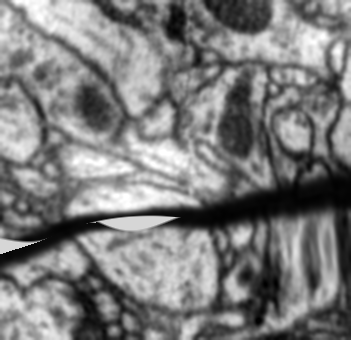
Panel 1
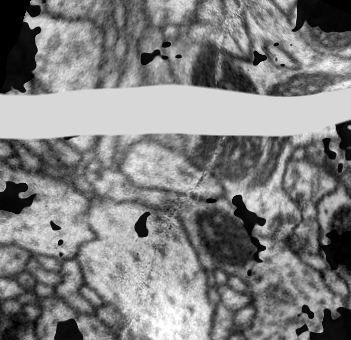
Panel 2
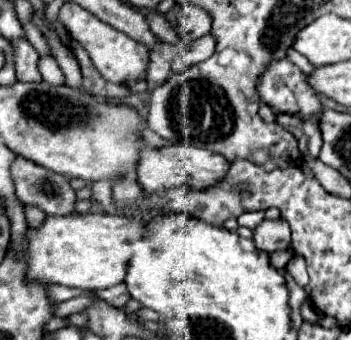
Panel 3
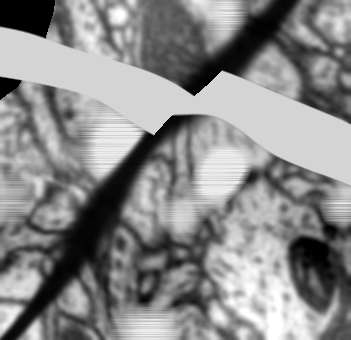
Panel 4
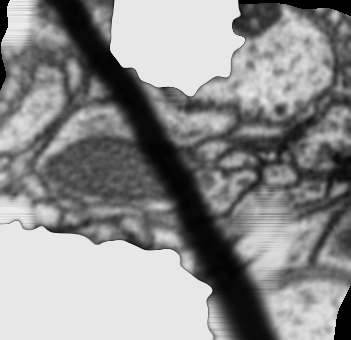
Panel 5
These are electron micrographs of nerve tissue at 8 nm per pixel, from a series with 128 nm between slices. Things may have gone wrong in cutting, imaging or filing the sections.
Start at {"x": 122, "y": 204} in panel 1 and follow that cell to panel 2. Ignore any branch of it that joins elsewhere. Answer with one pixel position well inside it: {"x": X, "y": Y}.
{"x": 142, "y": 266}

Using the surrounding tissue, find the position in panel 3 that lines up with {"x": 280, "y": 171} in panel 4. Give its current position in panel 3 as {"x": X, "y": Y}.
{"x": 128, "y": 296}

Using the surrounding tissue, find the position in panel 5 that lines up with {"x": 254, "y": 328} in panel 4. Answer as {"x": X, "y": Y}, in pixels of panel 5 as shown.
{"x": 307, "y": 92}

